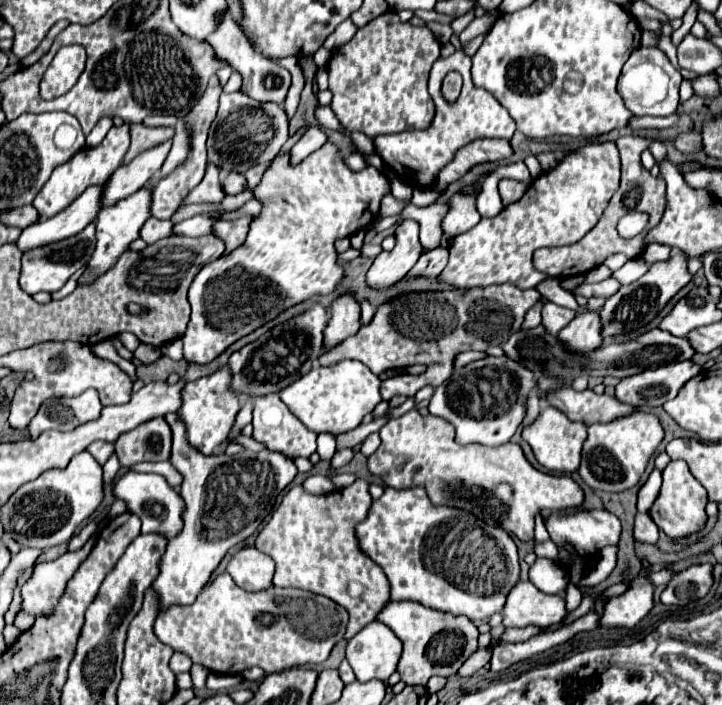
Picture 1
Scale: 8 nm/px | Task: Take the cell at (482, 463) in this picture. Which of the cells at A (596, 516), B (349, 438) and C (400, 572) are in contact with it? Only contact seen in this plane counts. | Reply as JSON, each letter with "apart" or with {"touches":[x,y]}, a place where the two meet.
{"A":{"touches":[566,511]},"B":{"touches":[383,425]},"C":{"touches":[450,507]}}

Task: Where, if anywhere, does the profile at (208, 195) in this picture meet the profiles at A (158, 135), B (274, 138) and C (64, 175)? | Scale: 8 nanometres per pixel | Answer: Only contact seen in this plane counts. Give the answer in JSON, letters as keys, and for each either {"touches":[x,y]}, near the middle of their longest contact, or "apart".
{"A":"apart","B":{"touches":[217,167]},"C":"apart"}

